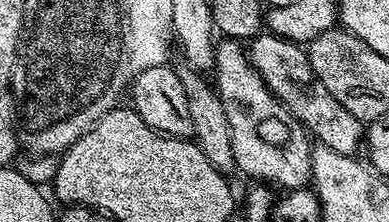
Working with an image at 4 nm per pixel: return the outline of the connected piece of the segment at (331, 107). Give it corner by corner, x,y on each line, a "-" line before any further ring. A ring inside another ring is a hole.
262,32
250,39
249,57
257,72
266,82
275,97
283,106
303,123
308,135
311,135
320,145
333,148
333,152
354,155
355,149
365,142
365,126
349,108
345,108
321,84
321,80
313,72
307,59
306,49
298,42
287,38
279,38
270,32

